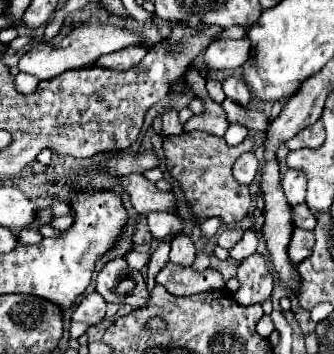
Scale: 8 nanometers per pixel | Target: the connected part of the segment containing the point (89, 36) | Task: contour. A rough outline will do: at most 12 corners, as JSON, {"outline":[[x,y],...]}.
{"outline":[[85,24],[59,46],[41,42],[19,70],[41,80],[89,66],[145,38],[113,24]]}

